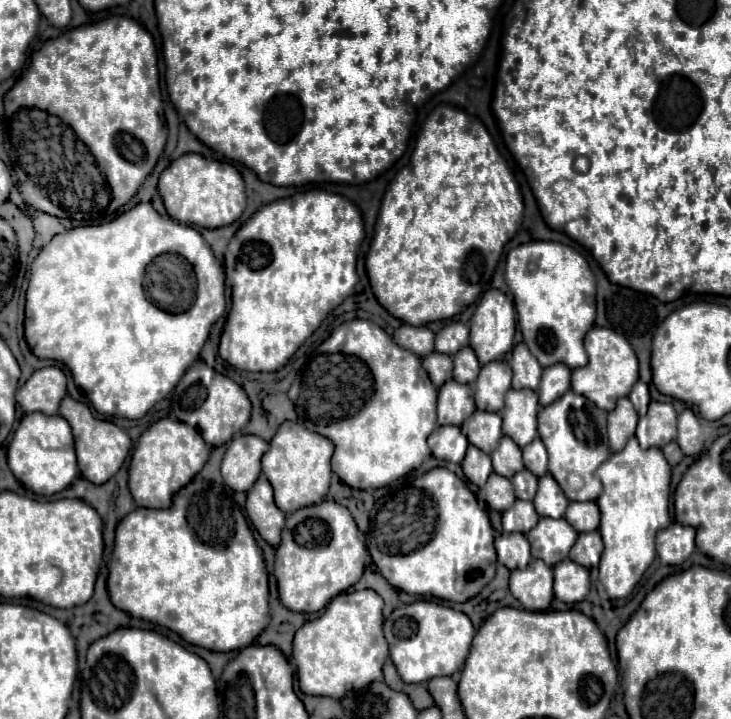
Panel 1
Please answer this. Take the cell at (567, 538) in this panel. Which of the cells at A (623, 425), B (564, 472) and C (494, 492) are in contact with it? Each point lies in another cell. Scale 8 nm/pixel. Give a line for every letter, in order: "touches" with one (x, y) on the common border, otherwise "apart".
A: apart
B: apart
C: apart

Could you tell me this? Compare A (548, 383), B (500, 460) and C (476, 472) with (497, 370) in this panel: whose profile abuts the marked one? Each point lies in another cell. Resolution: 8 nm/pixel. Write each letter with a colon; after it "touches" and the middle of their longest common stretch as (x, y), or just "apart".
A: apart
B: apart
C: apart

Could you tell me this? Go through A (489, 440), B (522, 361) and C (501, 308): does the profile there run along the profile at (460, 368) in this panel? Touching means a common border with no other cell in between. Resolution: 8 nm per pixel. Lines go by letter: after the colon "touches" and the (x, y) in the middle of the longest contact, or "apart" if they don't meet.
A: apart
B: apart
C: touches (475, 354)

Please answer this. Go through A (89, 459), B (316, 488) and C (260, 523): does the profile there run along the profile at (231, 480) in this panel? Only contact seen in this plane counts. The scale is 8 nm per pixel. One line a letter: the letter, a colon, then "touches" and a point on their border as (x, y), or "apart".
A: apart
B: touches (262, 456)
C: touches (254, 482)

